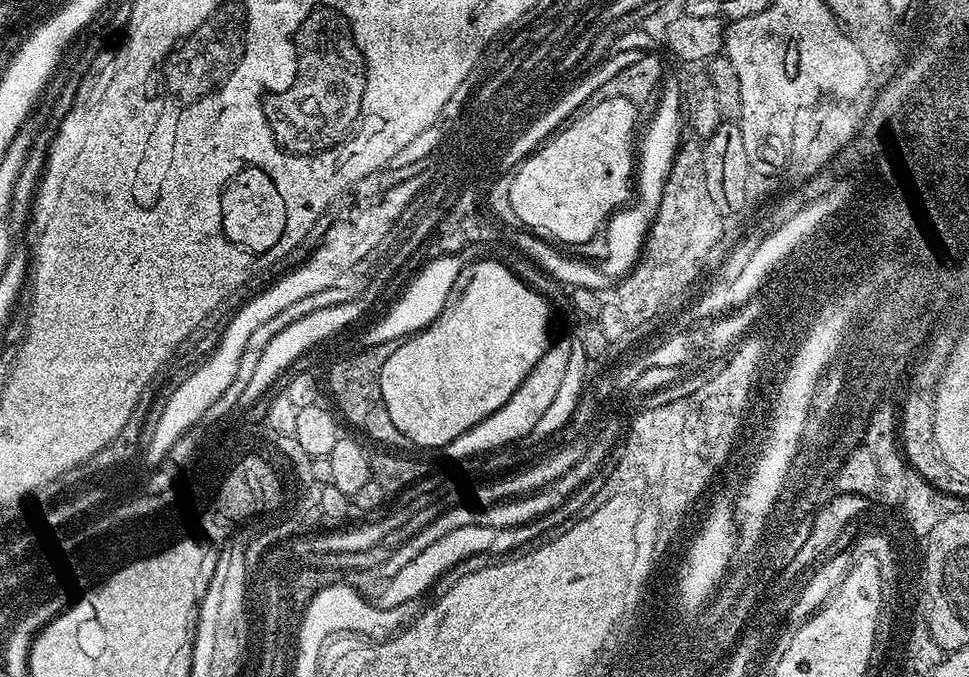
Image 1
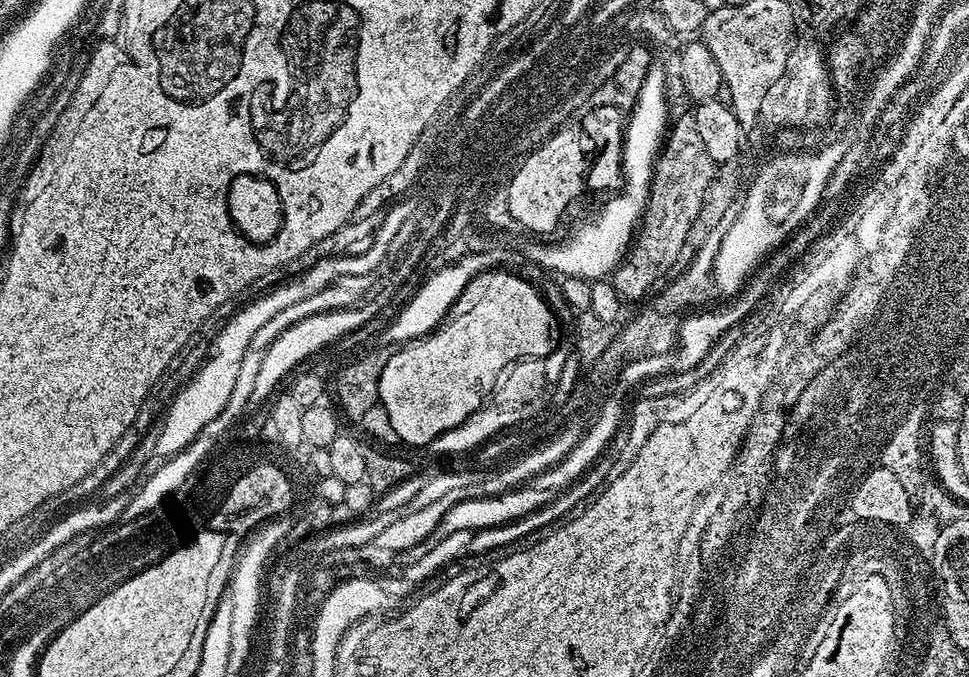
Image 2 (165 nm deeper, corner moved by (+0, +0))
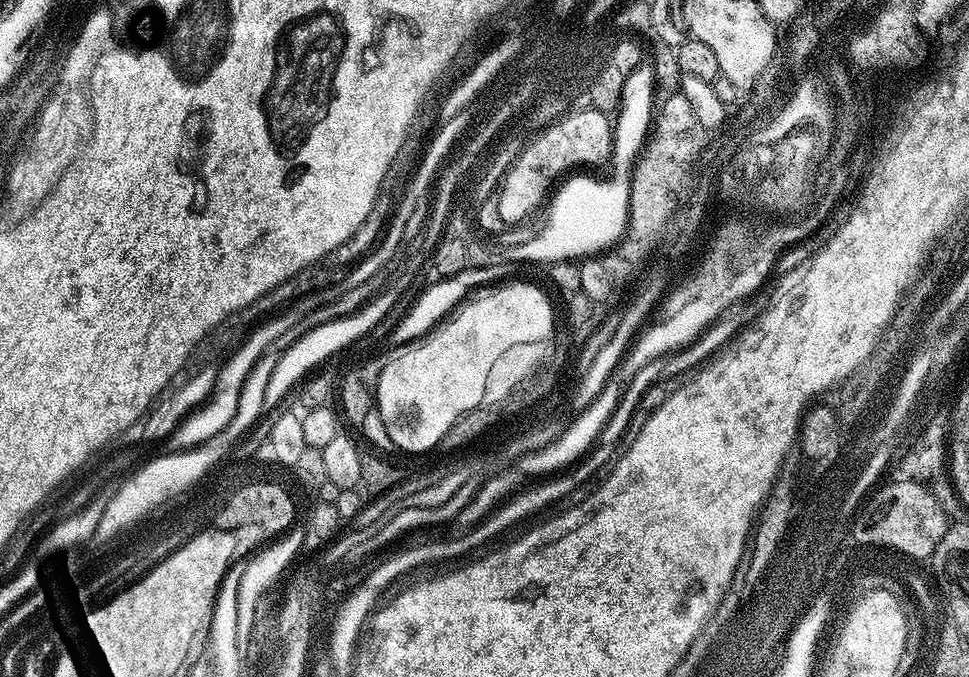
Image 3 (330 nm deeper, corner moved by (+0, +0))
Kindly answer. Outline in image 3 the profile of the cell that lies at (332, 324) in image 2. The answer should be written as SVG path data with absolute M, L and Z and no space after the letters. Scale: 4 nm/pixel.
M393 292L385 294L380 297L380 300L376 300L376 303L371 303L370 306L362 306L357 312L351 312L349 316L343 316L341 320L332 320L329 324L307 329L304 336L293 339L292 345L284 351L283 355L277 357L275 368L271 372L264 391L264 408L271 410L272 407L281 402L290 388L295 389L309 373L319 369L321 367L319 364L323 360L330 359L335 352L340 352L343 348L350 347L355 340L362 339L375 324L387 321L390 315L386 313L385 309L392 308L391 302L393 299L395 299Z

